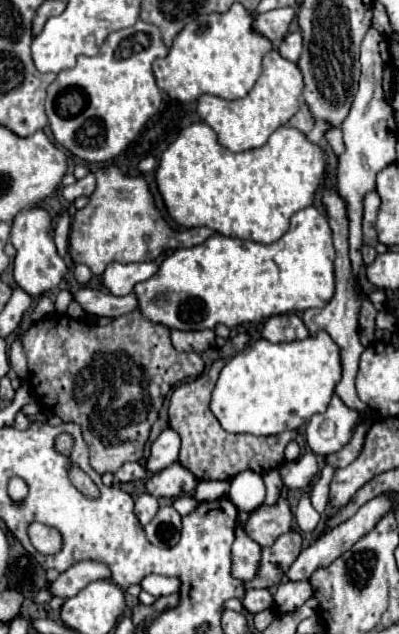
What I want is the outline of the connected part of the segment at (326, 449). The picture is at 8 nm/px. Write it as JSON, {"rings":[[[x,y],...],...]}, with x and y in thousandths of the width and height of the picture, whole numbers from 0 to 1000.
{"rings":[[[837,621],[827,640],[807,653],[787,653],[767,672],[767,694],[787,716],[817,719],[857,710],[882,691],[882,678],[902,656],[892,647],[872,647],[862,634]]]}

